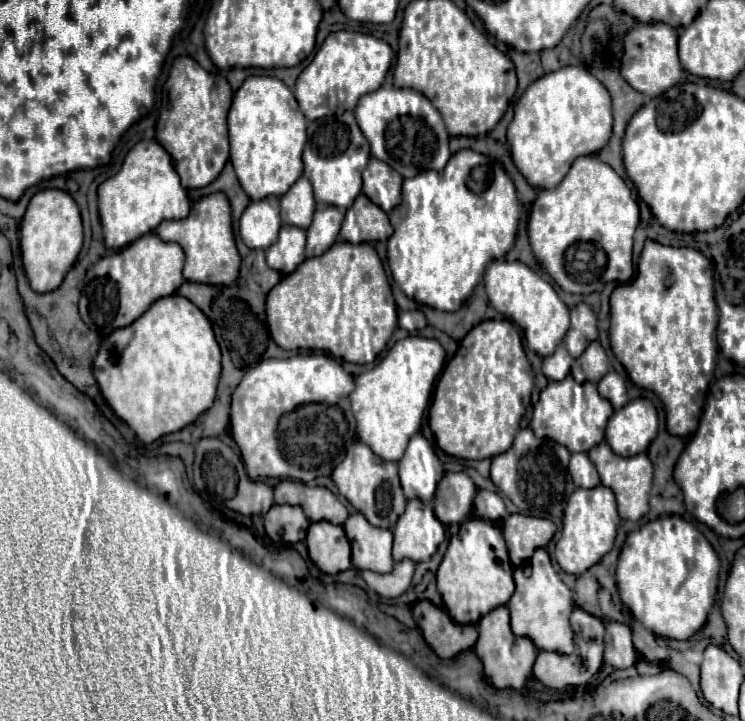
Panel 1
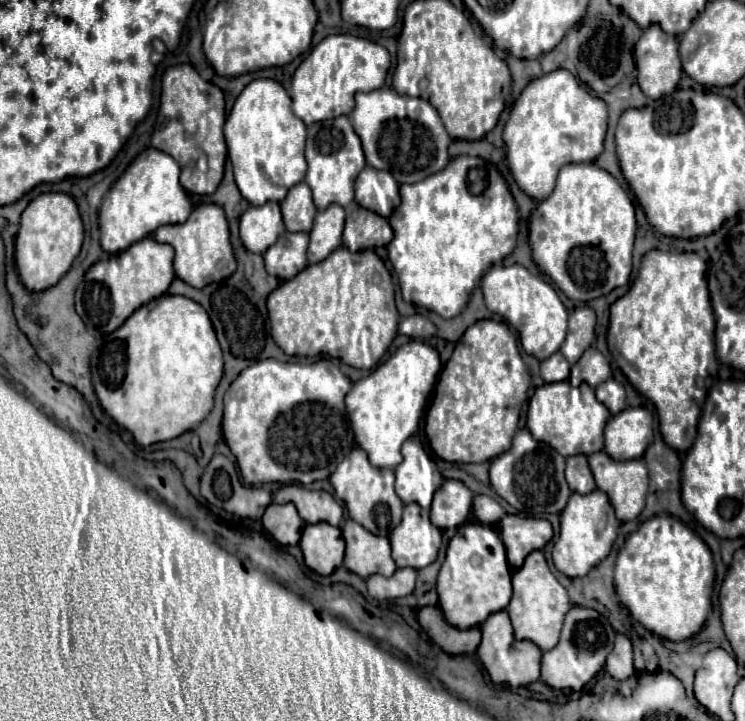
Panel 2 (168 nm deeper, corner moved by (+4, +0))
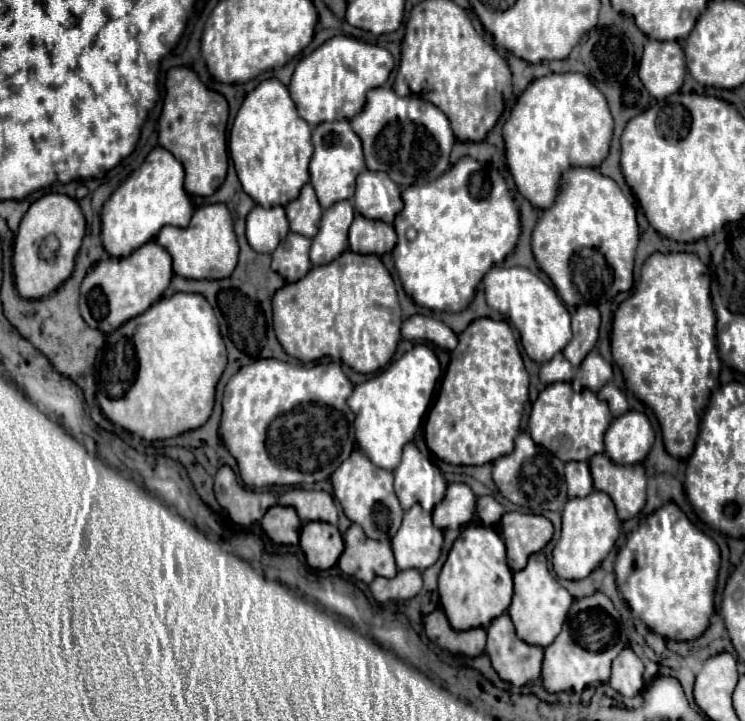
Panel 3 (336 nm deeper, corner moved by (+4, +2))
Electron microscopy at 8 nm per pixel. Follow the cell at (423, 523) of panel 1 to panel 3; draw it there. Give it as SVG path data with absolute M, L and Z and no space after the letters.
M416 503L410 511L404 513L404 521L392 537L392 551L398 569L428 569L438 561L442 543L442 531L434 527L432 515Z

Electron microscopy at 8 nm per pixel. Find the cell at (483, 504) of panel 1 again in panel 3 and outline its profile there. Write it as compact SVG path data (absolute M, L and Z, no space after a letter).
M478 497L476 513L486 527L492 527L492 525L500 523L500 519L504 515L504 507L494 497Z

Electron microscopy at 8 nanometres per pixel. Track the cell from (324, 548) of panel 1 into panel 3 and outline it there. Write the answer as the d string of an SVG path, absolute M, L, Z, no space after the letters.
M306 523L300 533L300 547L314 569L330 569L344 549L342 535L330 523Z

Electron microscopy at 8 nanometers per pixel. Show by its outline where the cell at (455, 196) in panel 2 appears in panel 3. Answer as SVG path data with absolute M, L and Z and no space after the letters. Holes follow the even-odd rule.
M462 157L452 165L440 179L434 179L426 185L412 185L402 191L404 209L394 221L398 233L398 243L392 251L396 271L404 285L404 291L416 305L434 309L434 311L462 311L474 299L476 287L494 265L500 265L516 247L520 237L520 219L512 193L506 187L504 177L490 165L482 165L470 157ZM408 227L416 229L416 239L408 241Z

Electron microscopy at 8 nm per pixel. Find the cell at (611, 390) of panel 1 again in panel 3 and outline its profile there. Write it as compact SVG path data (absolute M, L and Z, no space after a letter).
M606 383L598 391L598 395L600 395L600 399L604 399L608 403L608 407L610 407L614 417L620 417L620 415L624 415L624 411L628 411L628 402L625 394L620 389L616 389L612 383Z

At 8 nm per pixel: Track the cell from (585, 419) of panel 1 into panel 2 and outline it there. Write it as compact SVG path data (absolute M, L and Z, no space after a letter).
M568 381L546 383L536 389L530 399L526 427L532 437L552 445L560 455L590 455L604 447L604 425L610 417L610 411L594 397L594 389L588 385L573 387Z

